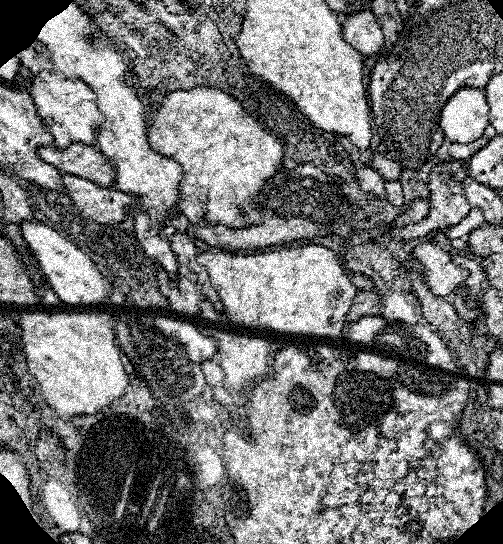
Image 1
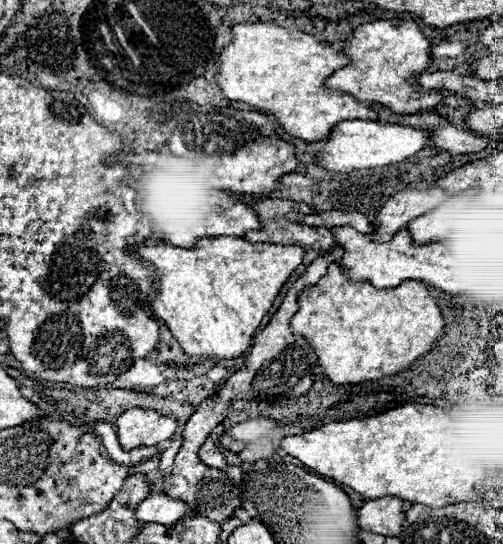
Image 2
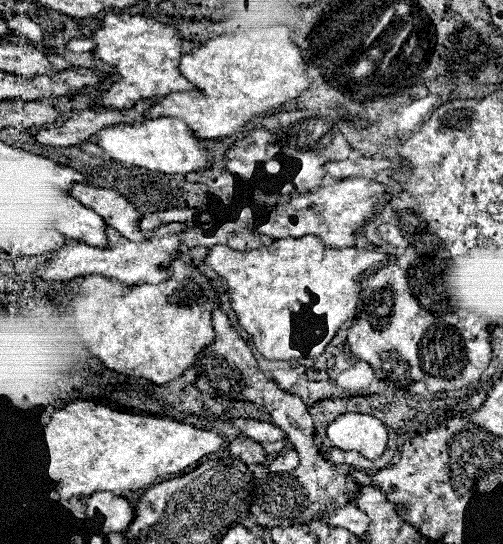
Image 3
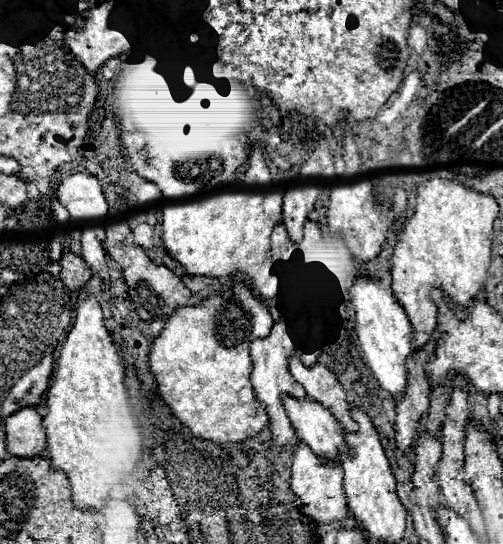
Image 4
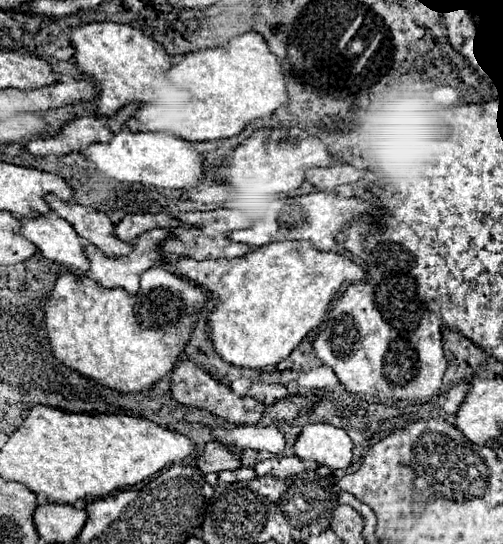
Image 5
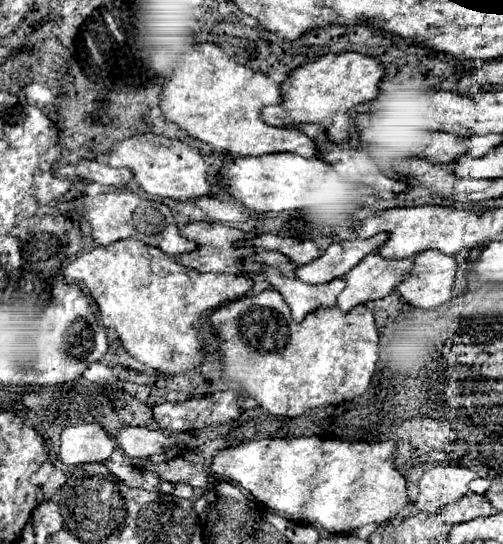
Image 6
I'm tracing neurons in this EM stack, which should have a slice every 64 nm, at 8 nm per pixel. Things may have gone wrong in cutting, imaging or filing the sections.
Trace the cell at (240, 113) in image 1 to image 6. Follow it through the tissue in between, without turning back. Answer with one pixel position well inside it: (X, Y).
(332, 356)

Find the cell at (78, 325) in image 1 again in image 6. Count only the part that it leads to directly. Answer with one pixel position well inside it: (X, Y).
(211, 97)

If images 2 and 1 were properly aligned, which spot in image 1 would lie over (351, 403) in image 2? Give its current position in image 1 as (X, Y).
(292, 124)

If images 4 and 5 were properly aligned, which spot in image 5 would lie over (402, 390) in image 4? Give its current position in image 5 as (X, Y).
(75, 143)

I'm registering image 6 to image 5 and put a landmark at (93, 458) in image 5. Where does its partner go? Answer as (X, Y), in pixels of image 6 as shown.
(315, 486)

